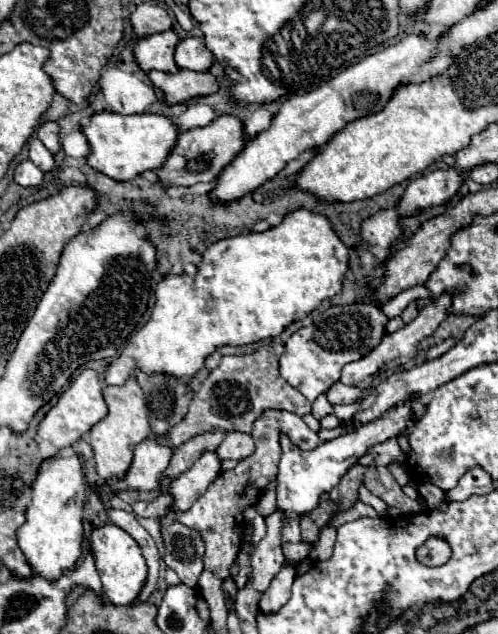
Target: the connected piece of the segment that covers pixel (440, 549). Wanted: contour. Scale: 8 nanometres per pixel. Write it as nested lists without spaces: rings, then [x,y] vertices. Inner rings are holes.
[[[433,539],[433,541],[427,541],[419,551],[417,551],[417,557],[423,565],[429,565],[429,567],[435,567],[435,565],[443,565],[451,555],[451,549],[445,541],[441,539]]]

